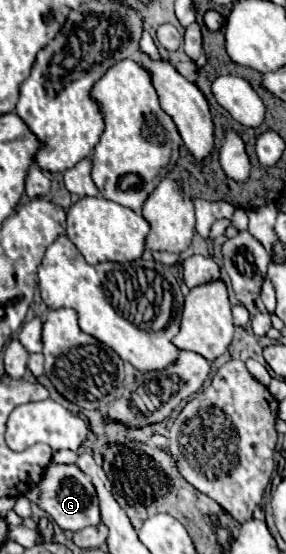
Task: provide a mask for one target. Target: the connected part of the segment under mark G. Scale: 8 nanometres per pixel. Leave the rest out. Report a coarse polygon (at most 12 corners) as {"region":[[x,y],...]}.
{"region":[[54,463],[26,493],[62,529],[100,523],[92,481]]}

